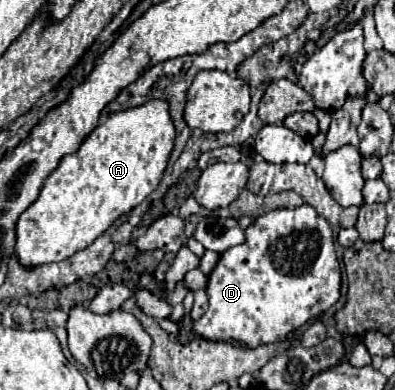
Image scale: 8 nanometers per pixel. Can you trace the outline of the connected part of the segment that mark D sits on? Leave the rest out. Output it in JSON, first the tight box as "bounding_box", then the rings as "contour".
{"bounding_box":[195,205,341,349],"contour":[[[311,205],[297,209],[273,209],[247,227],[247,241],[227,249],[207,281],[209,309],[195,321],[195,333],[209,341],[229,341],[249,349],[281,343],[307,321],[319,317],[339,301],[341,267],[335,255],[331,225]]]}

